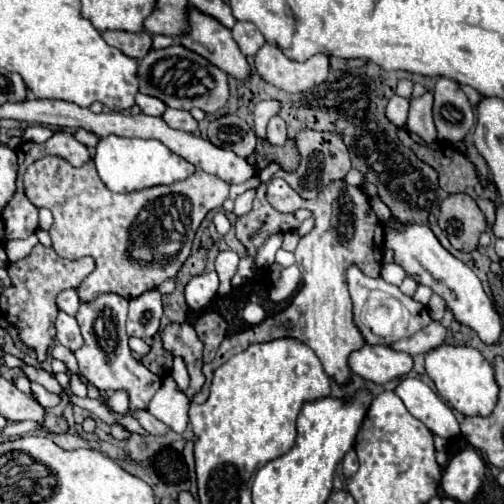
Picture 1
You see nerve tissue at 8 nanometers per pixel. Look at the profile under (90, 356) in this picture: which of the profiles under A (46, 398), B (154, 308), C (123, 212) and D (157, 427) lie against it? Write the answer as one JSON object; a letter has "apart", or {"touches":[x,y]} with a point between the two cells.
{"A":"apart","B":{"touches":[126,318]},"C":{"touches":[106,293]},"D":{"touches":[138,409]}}

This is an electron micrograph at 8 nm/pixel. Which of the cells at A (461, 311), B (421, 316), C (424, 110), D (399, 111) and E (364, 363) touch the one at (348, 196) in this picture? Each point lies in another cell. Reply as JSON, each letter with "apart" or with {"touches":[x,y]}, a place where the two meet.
{"A":{"touches":[383,236]},"B":{"touches":[351,298]},"C":"apart","D":"apart","E":{"touches":[348,357]}}

